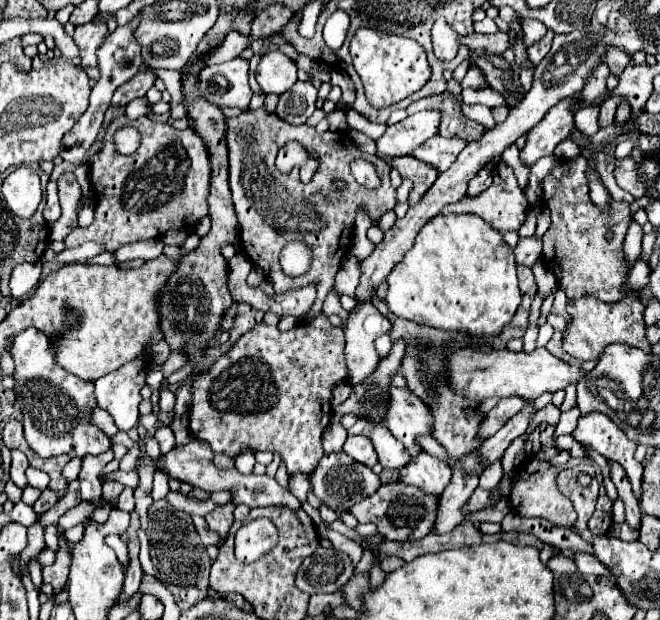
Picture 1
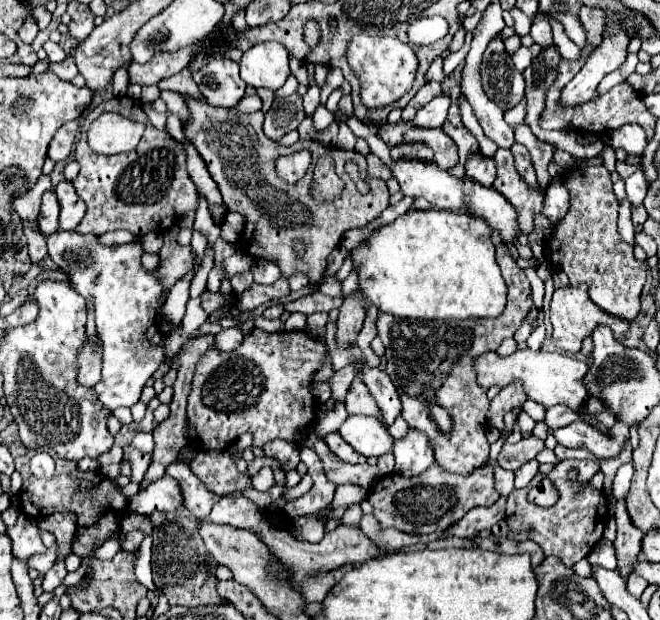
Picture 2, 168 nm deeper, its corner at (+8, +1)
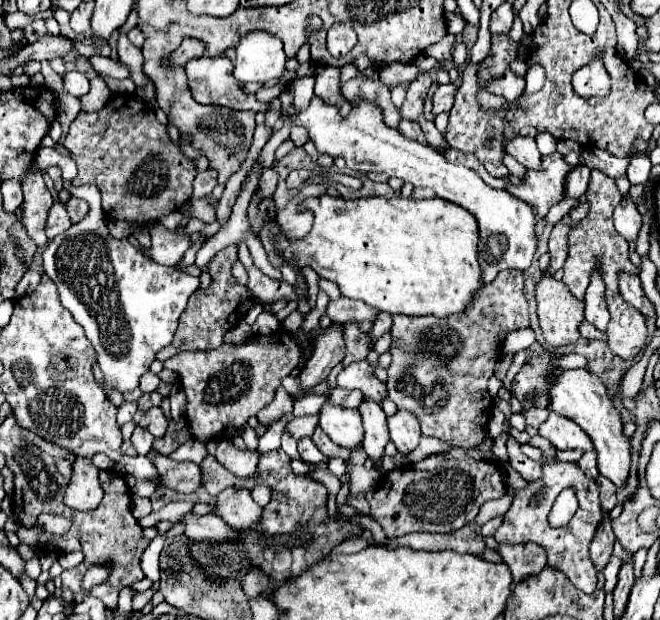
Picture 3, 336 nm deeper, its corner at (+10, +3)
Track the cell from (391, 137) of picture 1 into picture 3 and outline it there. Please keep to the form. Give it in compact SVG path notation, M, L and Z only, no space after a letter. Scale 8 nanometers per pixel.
M450 82L450 84L444 84L444 86L438 86L436 94L434 94L434 114L440 114L440 112L448 112L454 104L454 96L456 96L456 84Z

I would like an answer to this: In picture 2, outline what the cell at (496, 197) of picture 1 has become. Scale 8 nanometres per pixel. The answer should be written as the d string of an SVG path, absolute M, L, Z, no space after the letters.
M498 148L494 154L496 162L496 180L494 180L494 190L498 190L512 206L518 210L518 226L520 232L530 234L534 230L532 224L532 210L542 210L542 198L544 192L536 192L524 184L524 180L518 176L514 168L514 158L510 150Z

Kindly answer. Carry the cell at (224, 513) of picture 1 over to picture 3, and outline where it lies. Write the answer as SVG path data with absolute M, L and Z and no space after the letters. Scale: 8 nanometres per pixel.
M156 456L152 460L152 464L156 466L158 476L164 482L164 486L168 486L176 492L190 494L200 486L200 466L198 464L176 462L166 456Z

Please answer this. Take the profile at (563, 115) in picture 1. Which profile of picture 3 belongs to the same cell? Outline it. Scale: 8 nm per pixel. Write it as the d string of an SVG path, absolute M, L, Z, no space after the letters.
M592 60L572 76L572 88L578 96L606 96L610 90L610 76L602 60Z

